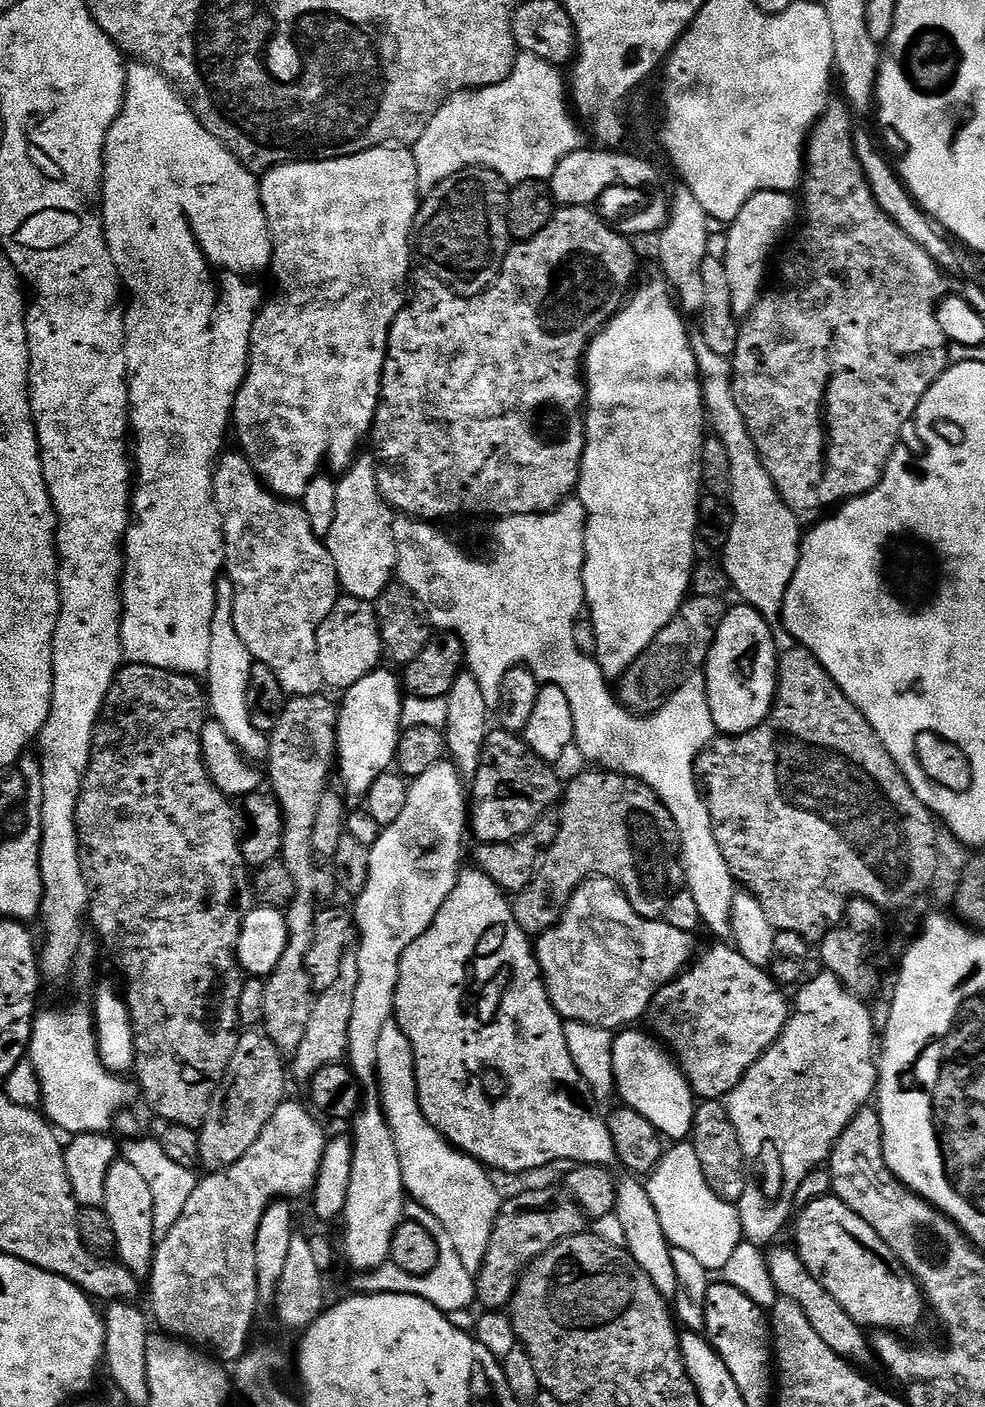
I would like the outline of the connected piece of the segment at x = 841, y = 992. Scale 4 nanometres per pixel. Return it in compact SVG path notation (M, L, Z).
M820 970L820 973L811 980L811 978L805 979L803 983L799 985L796 1000L794 996L794 1003L791 1005L788 1021L786 1026L782 1030L782 1034L775 1042L767 1048L767 1050L761 1054L760 1057L754 1062L754 1066L750 1066L750 1070L742 1077L740 1084L732 1092L728 1093L726 1097L726 1107L728 1109L728 1116L730 1122L734 1122L734 1130L738 1130L738 1142L742 1146L744 1151L744 1162L746 1165L746 1175L748 1178L748 1185L746 1190L742 1194L742 1198L738 1202L740 1209L740 1221L742 1222L742 1230L744 1231L744 1240L748 1242L741 1242L738 1249L734 1250L733 1255L726 1262L722 1278L725 1283L730 1284L732 1287L740 1290L740 1292L746 1294L750 1300L763 1309L771 1309L776 1304L778 1299L778 1293L776 1287L773 1284L773 1279L770 1278L770 1272L768 1268L767 1257L765 1253L754 1244L748 1244L750 1240L753 1240L756 1244L768 1244L771 1245L776 1235L783 1230L784 1227L789 1227L790 1217L793 1215L792 1203L795 1202L797 1209L805 1208L810 1201L817 1200L820 1197L827 1196L831 1193L832 1189L832 1176L829 1169L815 1170L820 1163L827 1161L832 1154L833 1146L838 1142L840 1135L846 1130L846 1126L850 1126L850 1122L856 1115L863 1110L869 1103L868 1100L873 1099L874 1093L878 1088L878 1028L872 1025L872 1016L868 1013L868 1008L861 997L856 996L853 992L848 991L845 988L839 978L834 973L827 970Z

